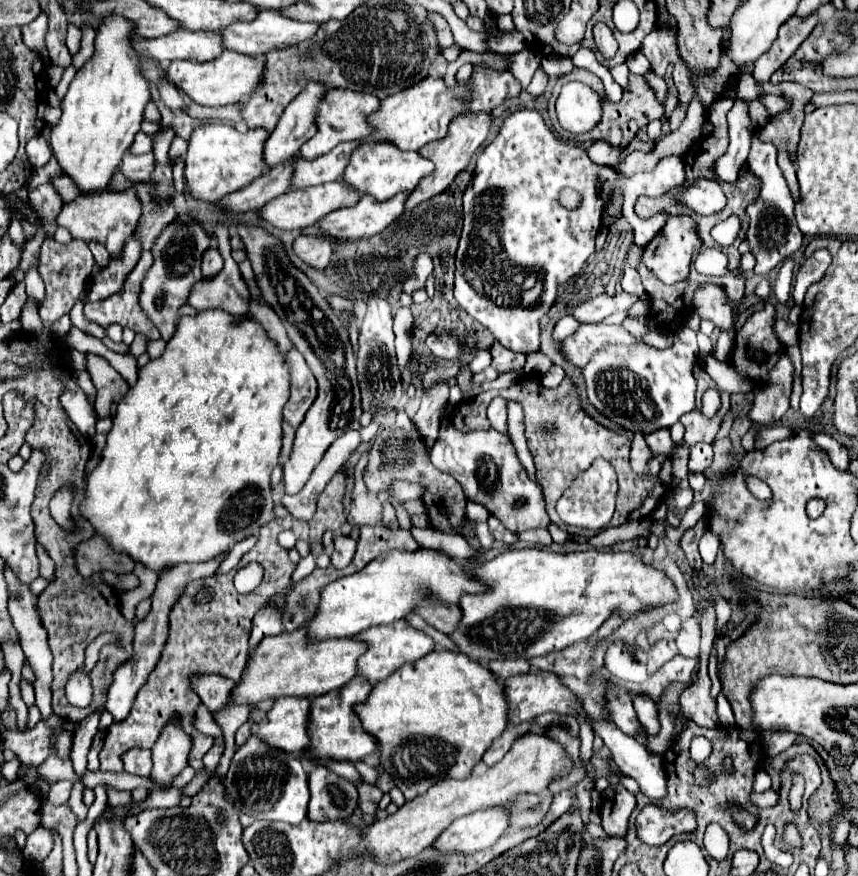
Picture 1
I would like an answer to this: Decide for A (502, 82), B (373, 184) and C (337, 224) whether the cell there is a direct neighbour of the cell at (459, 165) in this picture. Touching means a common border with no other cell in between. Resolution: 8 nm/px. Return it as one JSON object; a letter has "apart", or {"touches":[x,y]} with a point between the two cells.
{"A":{"touches":[477,113]},"B":{"touches":[428,174]},"C":{"touches":[405,203]}}

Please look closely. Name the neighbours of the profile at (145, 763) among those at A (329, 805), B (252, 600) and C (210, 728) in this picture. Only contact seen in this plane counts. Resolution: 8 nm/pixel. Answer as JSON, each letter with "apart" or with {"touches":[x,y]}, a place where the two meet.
{"A":"apart","B":{"touches":[128,750]},"C":"apart"}

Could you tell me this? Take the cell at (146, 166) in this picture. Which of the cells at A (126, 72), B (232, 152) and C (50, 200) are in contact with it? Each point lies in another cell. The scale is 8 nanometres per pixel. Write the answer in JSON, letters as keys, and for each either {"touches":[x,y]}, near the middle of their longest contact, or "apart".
{"A":{"touches":[121,160]},"B":"apart","C":"apart"}

